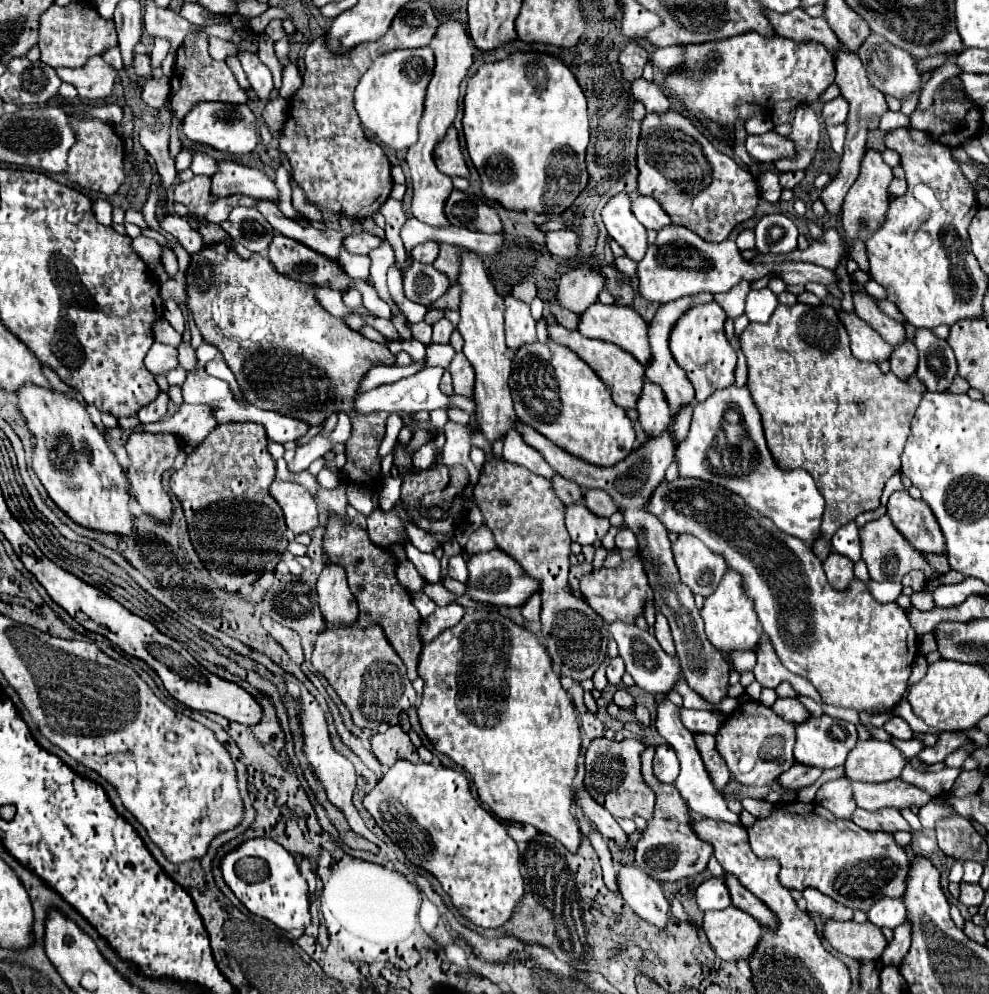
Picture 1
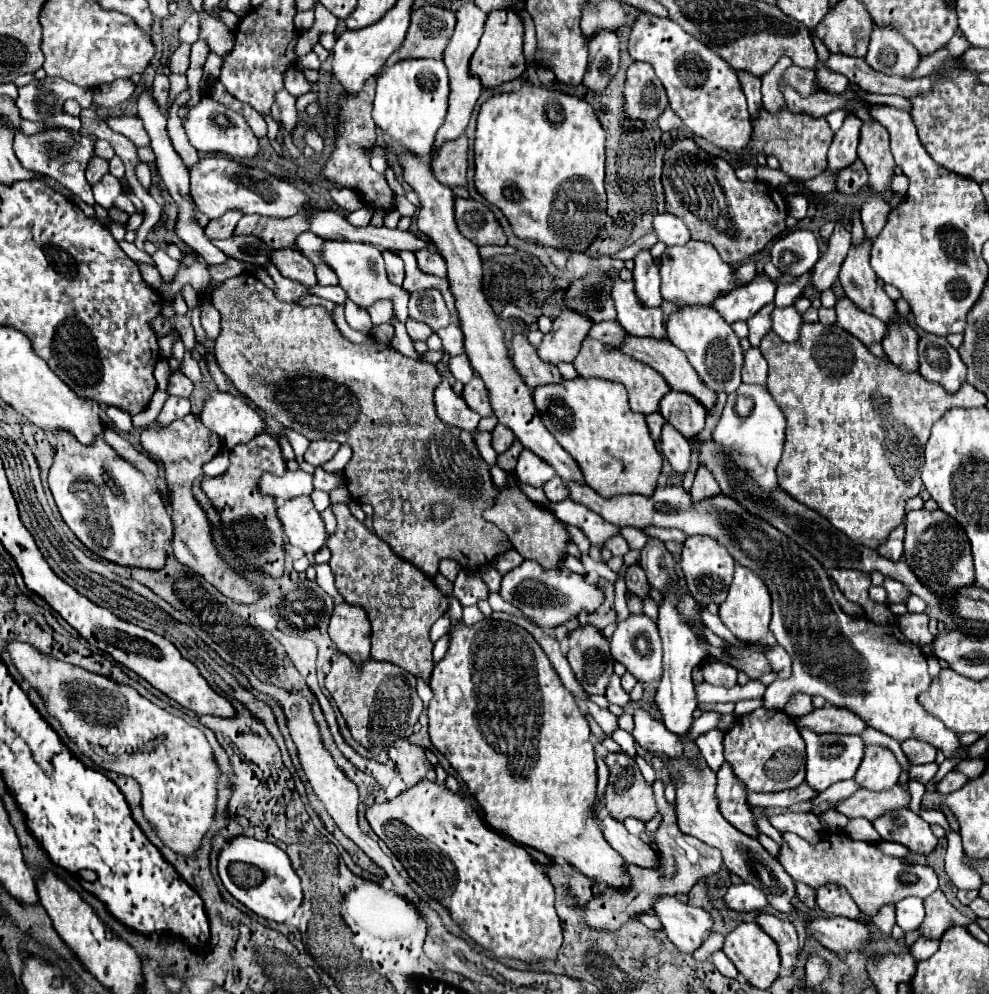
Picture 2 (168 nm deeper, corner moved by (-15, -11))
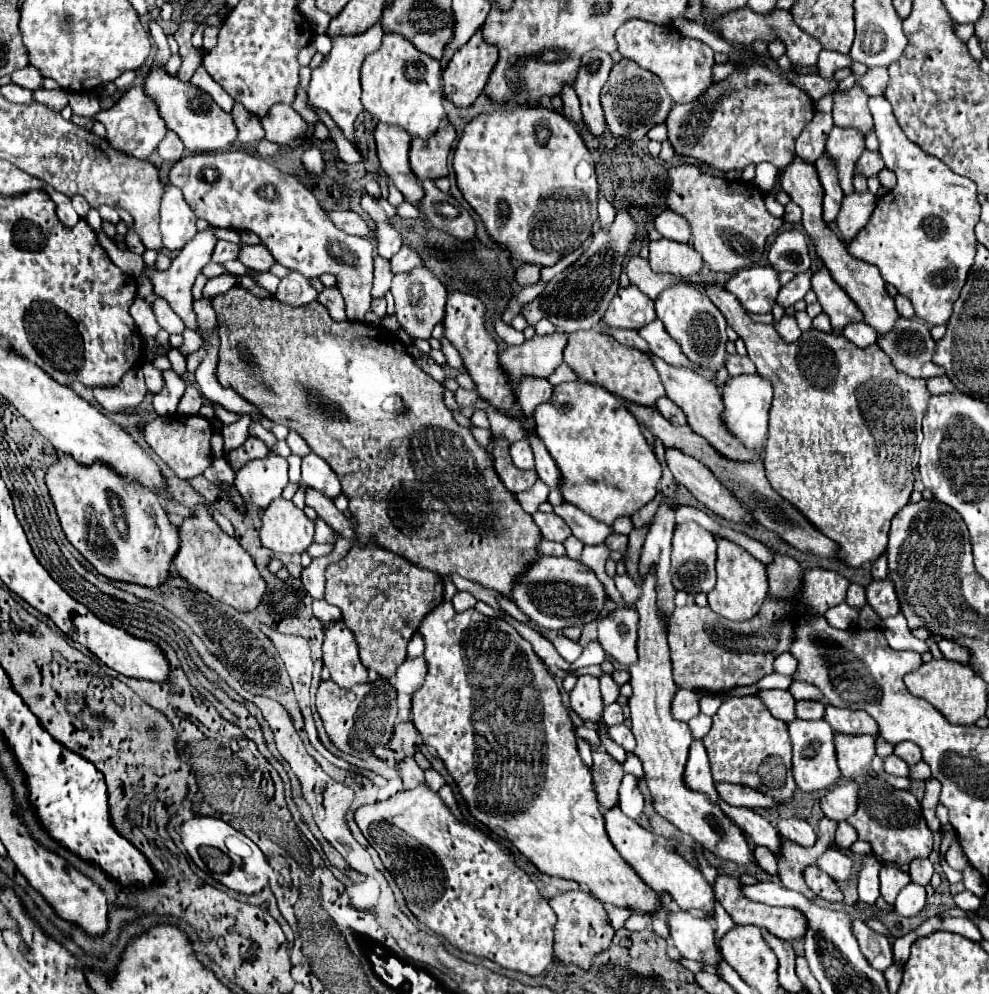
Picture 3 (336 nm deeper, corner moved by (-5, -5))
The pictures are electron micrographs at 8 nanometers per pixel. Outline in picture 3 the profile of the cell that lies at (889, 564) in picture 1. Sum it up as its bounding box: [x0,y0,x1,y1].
[866,581,900,619]

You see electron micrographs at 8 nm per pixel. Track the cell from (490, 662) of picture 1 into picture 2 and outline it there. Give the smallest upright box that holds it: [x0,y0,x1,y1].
[426,619,628,889]

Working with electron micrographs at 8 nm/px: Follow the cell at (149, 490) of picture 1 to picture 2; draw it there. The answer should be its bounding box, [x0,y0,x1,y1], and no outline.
[140,413,260,603]

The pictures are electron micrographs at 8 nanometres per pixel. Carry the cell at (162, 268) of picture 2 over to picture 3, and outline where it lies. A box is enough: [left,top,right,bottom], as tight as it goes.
[152,297,184,333]

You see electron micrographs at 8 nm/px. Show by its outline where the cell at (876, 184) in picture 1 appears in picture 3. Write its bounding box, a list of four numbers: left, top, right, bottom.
[832,85,874,135]

